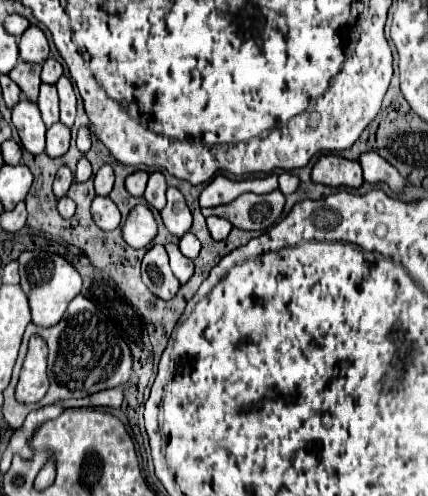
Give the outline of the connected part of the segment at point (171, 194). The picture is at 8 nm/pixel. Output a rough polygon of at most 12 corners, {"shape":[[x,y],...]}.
{"shape":[[175,187],[167,189],[161,211],[169,233],[183,237],[193,217],[185,197]]}

